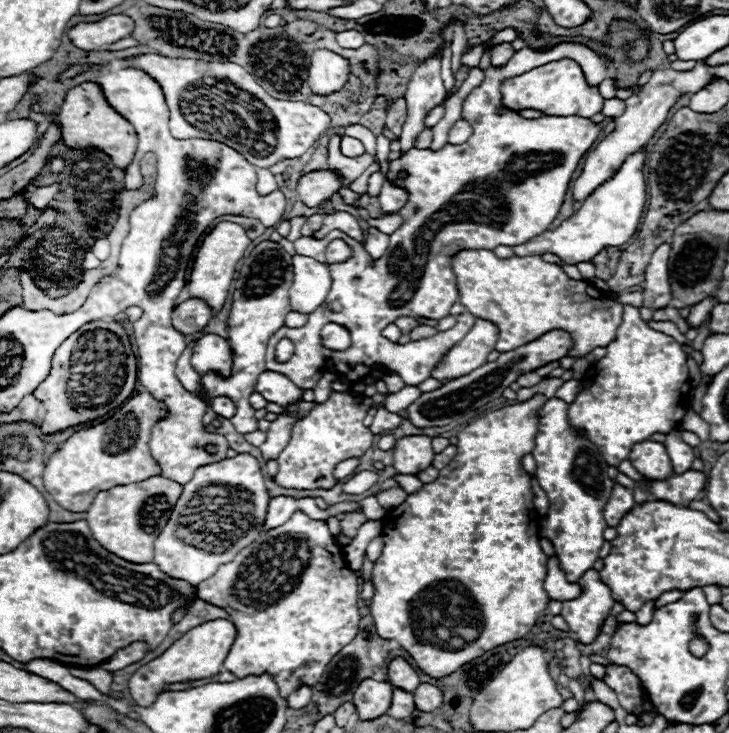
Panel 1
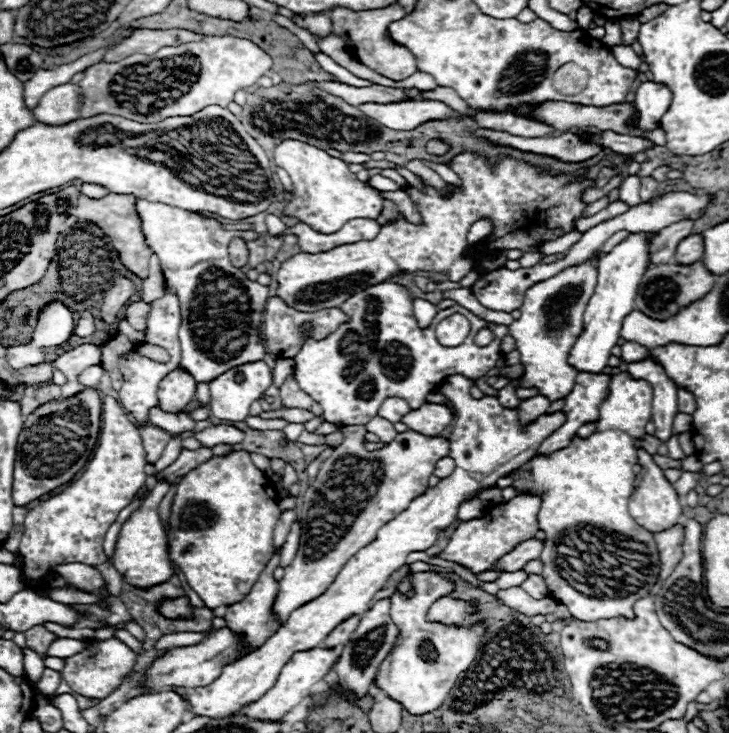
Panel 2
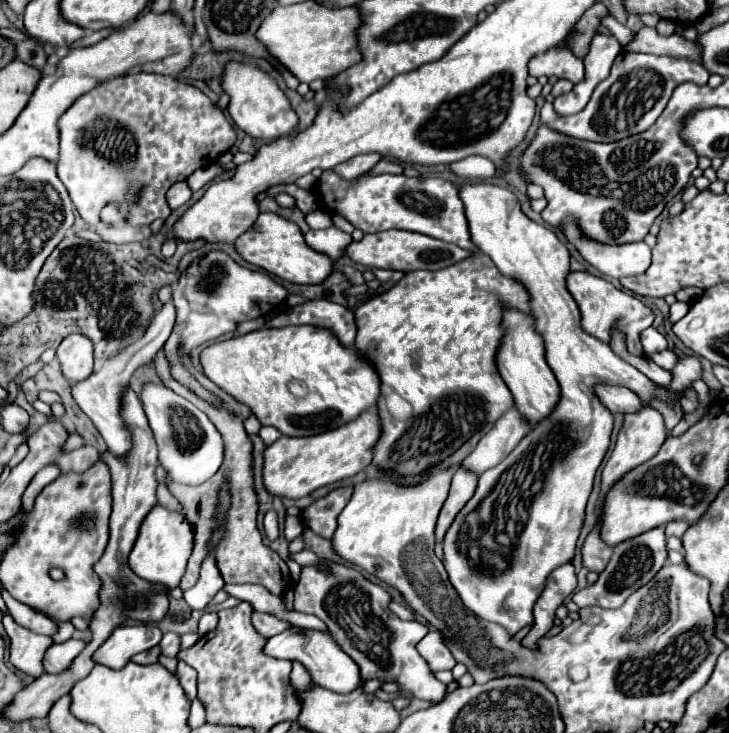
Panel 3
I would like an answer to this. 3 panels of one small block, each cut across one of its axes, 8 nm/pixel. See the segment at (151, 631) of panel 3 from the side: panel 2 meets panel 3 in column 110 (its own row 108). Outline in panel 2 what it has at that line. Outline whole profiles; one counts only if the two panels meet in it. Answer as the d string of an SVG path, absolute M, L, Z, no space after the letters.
M644 82L636 90L634 108L636 108L636 120L632 122L638 130L654 130L660 126L662 116L666 114L670 106L670 90L664 84L656 82Z

